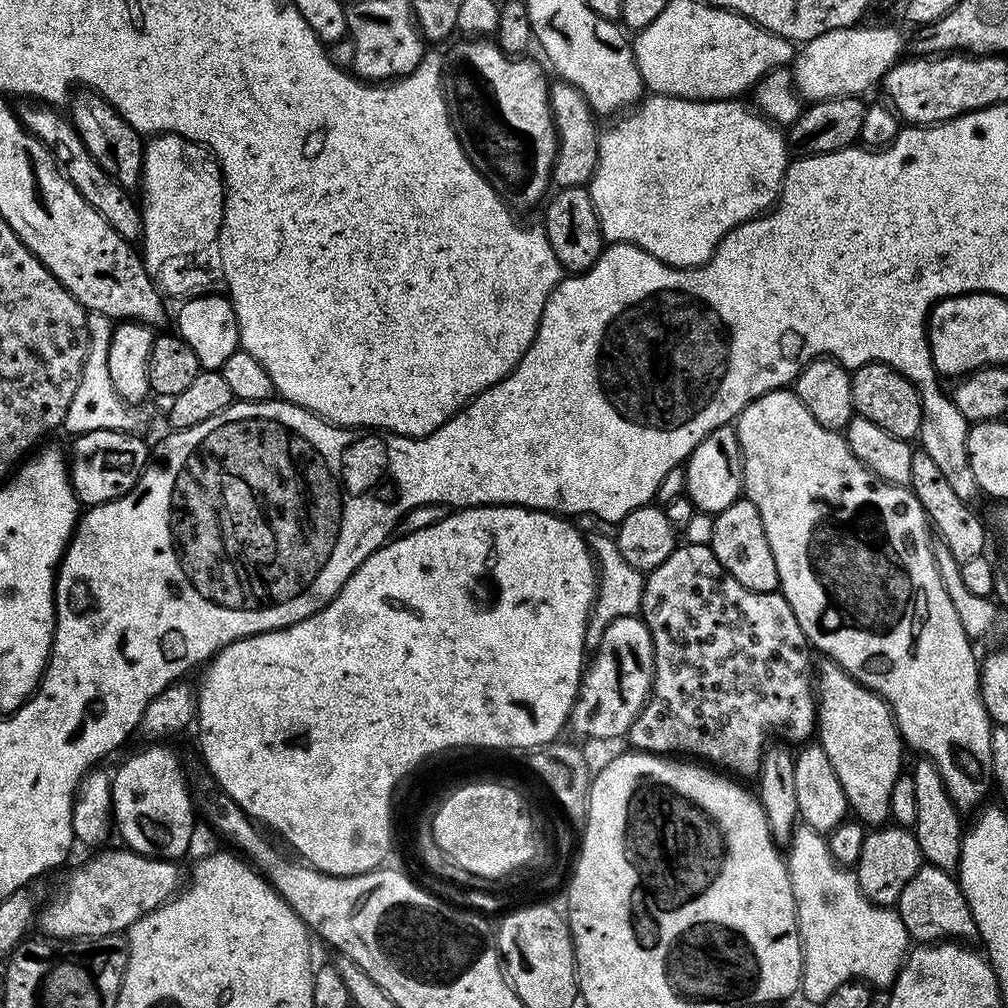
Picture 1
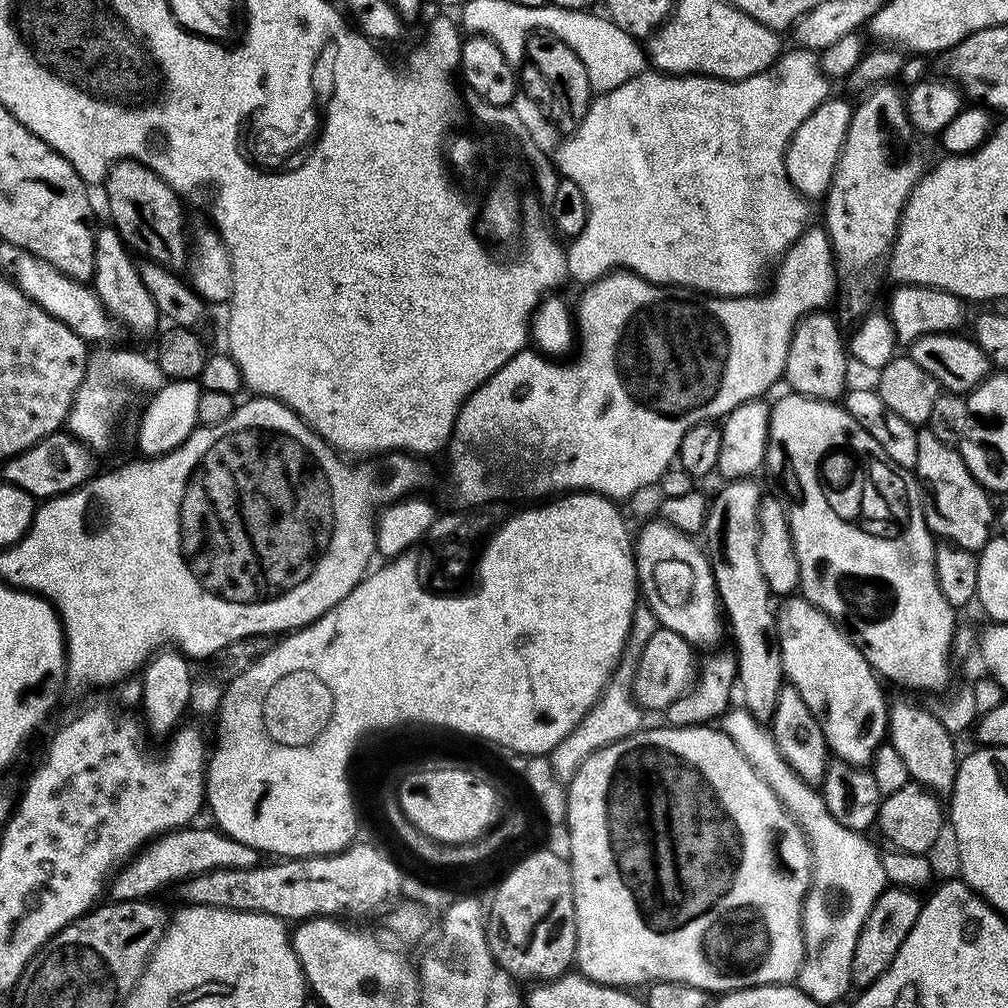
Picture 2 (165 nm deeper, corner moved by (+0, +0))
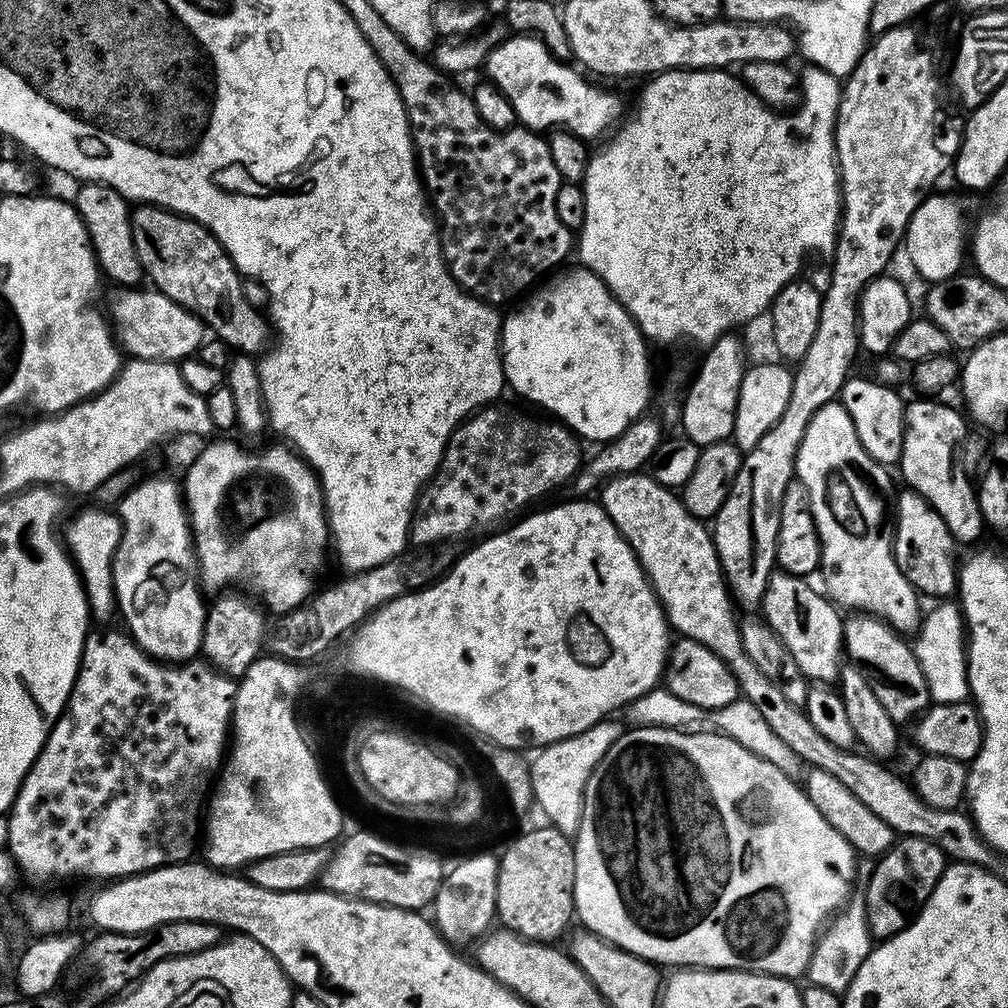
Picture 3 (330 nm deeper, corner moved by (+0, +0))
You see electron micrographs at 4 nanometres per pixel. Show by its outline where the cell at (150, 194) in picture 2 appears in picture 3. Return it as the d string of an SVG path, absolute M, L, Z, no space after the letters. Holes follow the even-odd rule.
M140 202L130 213L134 250L143 268L143 275L148 280L152 279L149 280L151 287L166 294L166 298L178 302L178 306L182 306L188 312L193 312L202 321L205 329L215 339L226 342L233 353L263 353L270 340L269 321L262 312L260 317L259 310L248 301L248 296L244 293L245 281L236 271L228 252L220 245L215 234L198 221L191 220L188 216L181 216L178 212L172 212L169 208L162 208L159 204Z

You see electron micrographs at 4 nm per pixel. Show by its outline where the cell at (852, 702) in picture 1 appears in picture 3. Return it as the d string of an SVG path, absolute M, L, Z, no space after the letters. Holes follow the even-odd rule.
M773 571L765 588L762 616L769 628L776 632L781 642L790 650L795 662L798 662L798 666L801 667L802 674L807 676L809 681L832 682L839 677L842 665L846 660L845 621L840 620L839 614L841 615L841 613L838 611L837 605L829 600L827 595L821 594L819 591L816 593L808 583L807 579L791 576L789 572Z

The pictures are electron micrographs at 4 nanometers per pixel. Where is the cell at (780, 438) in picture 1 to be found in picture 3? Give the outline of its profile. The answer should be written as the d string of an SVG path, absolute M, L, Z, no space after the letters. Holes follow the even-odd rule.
M839 402L822 406L814 418L810 418L810 426L806 426L802 446L796 455L795 479L808 492L810 510L814 514L814 526L820 539L819 571L824 572L823 591L841 609L853 608L853 613L882 620L901 634L912 634L921 626L922 600L902 570L898 570L898 562L892 553L893 533L889 521L888 524L884 521L884 500L876 489L891 486L892 480L888 477L888 472L885 465L874 462L874 458L862 450L854 422L850 422L850 414L846 414Z

